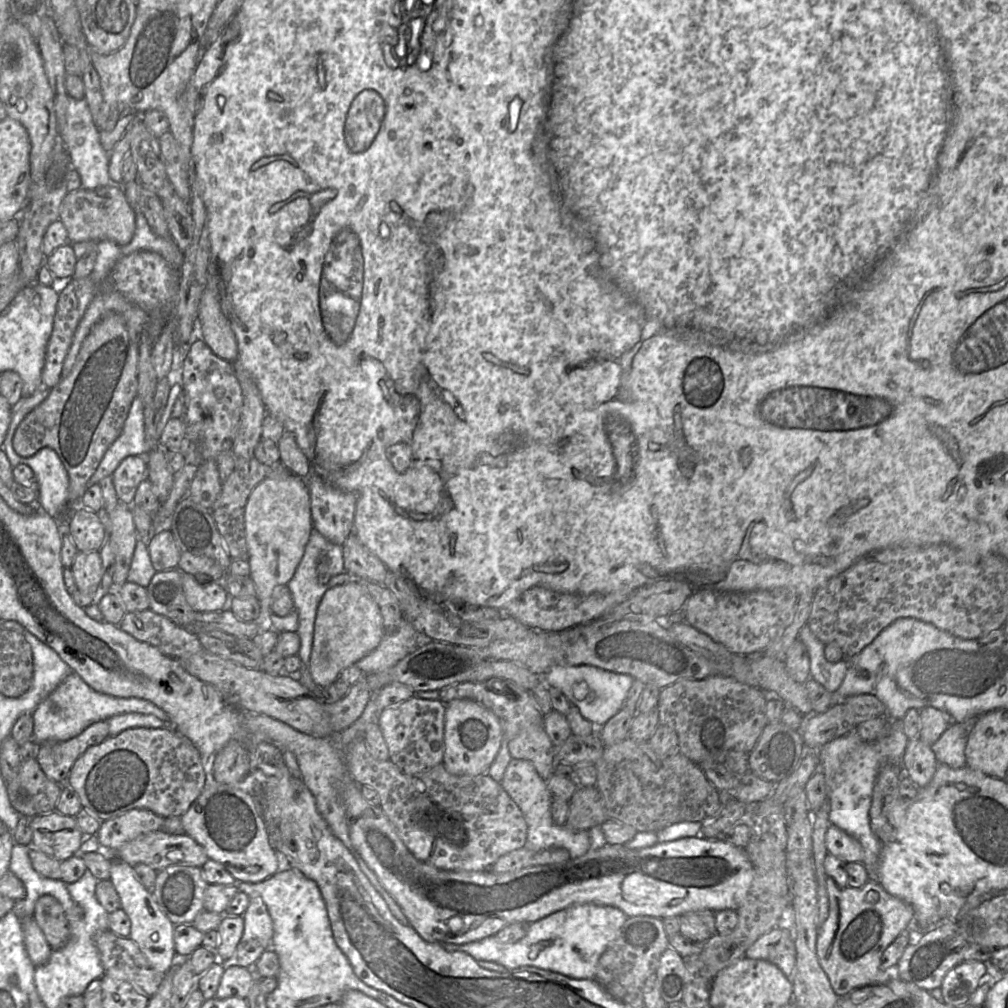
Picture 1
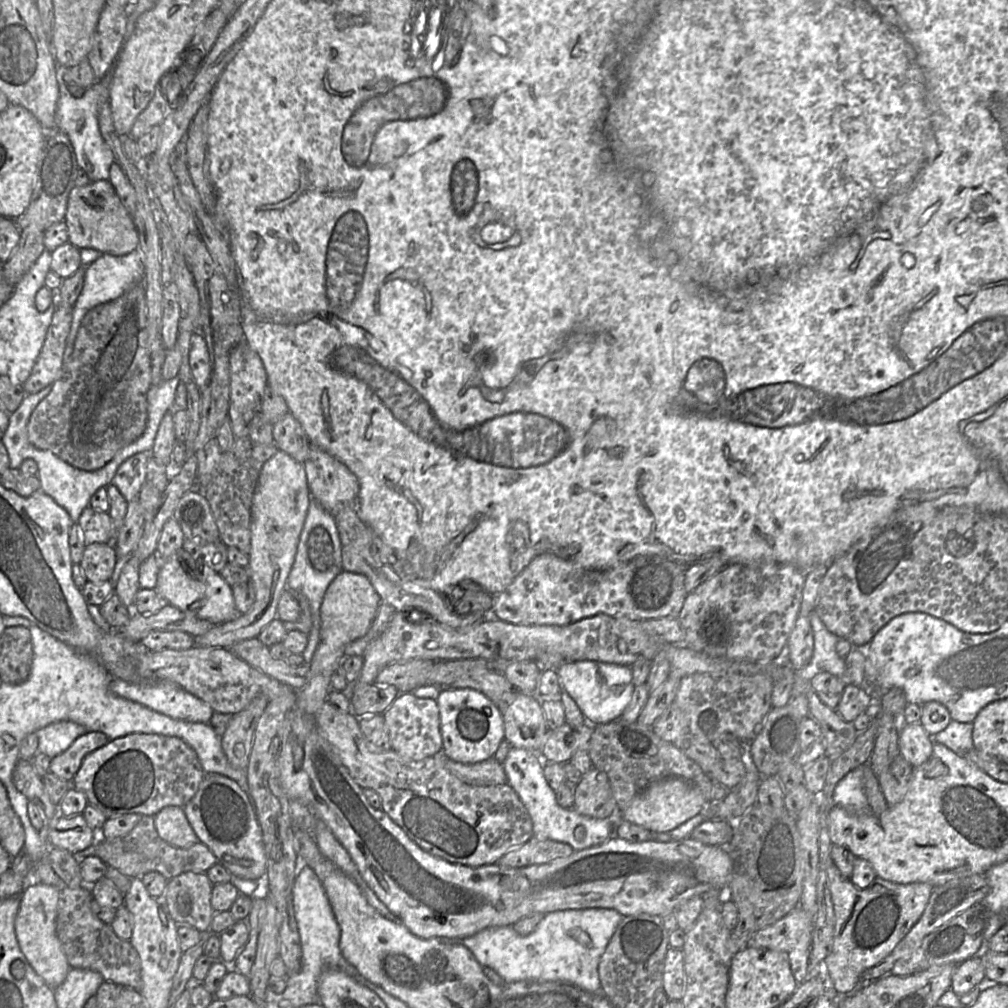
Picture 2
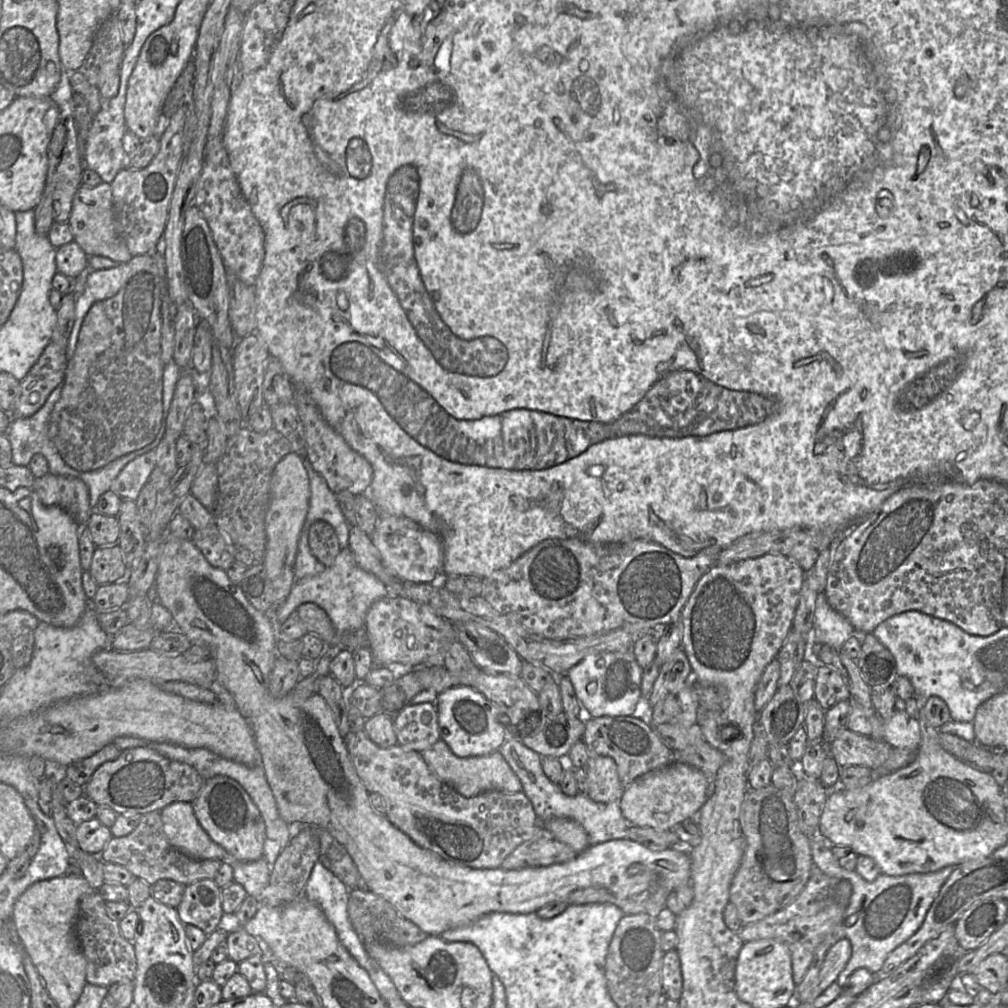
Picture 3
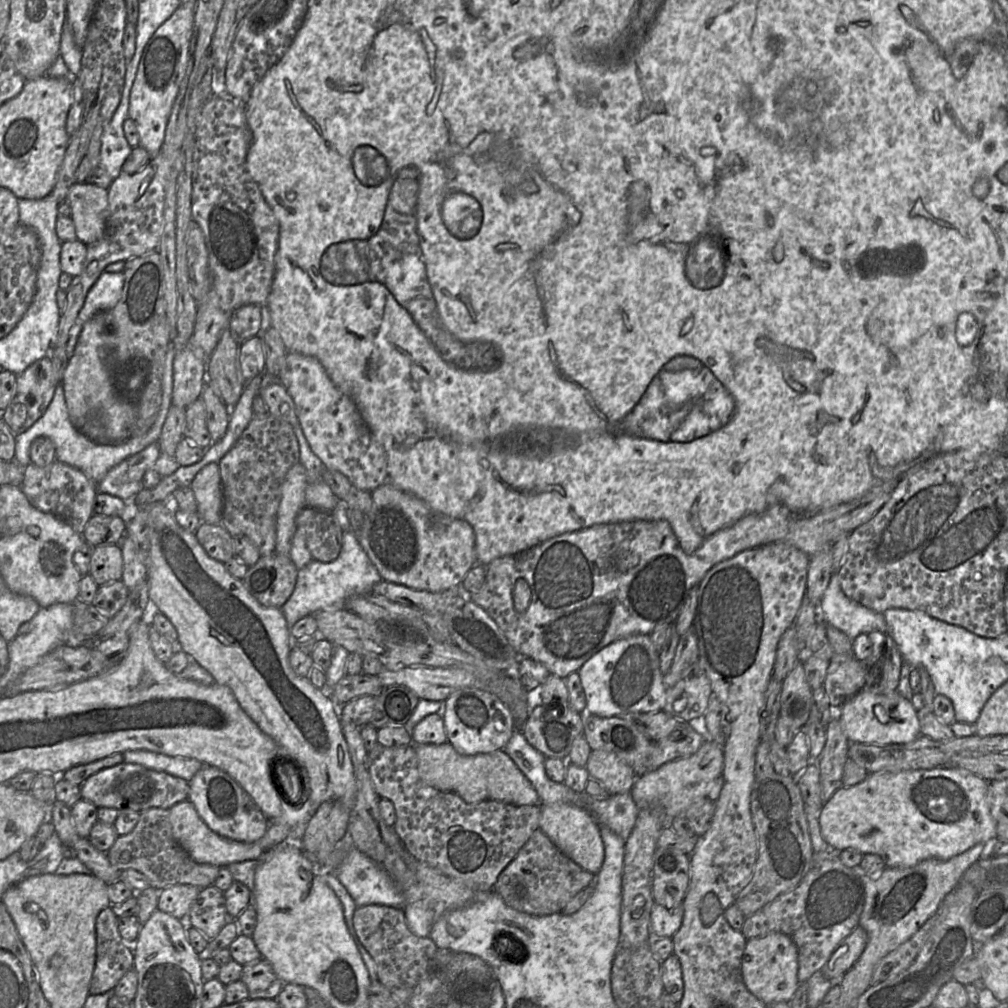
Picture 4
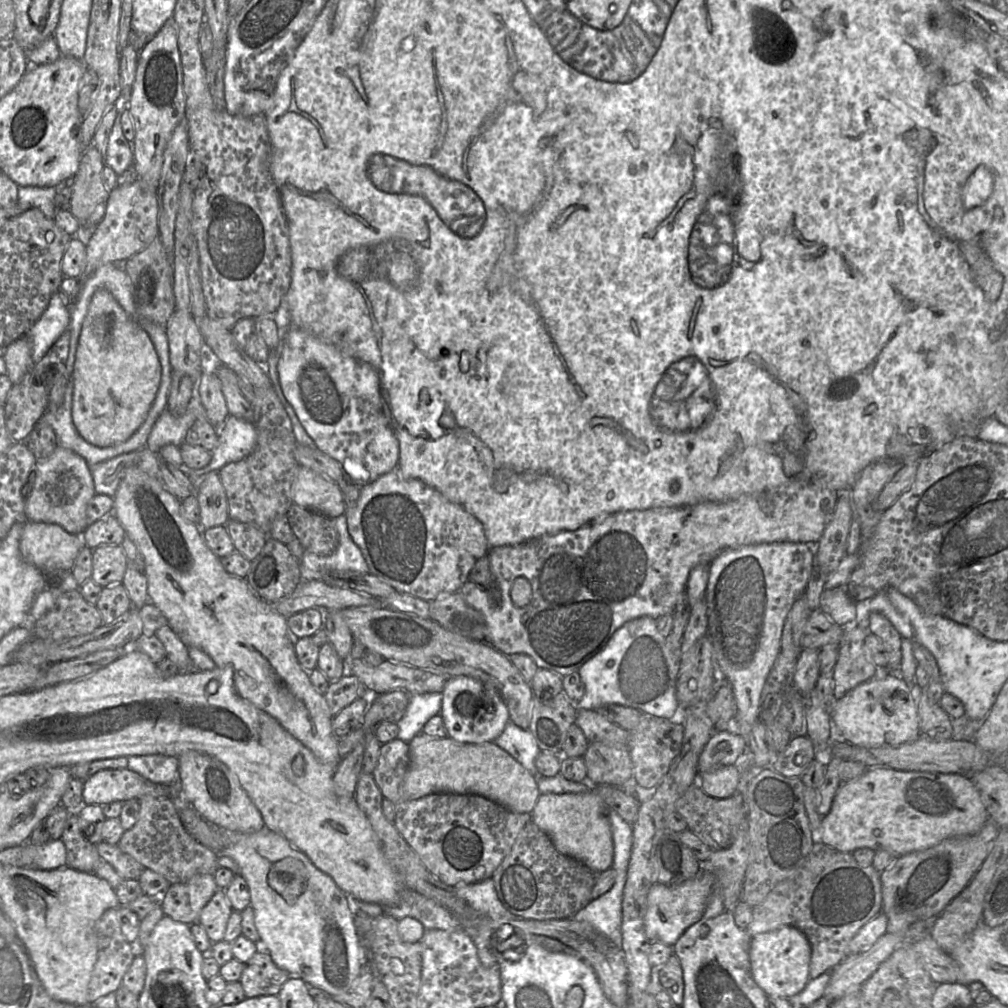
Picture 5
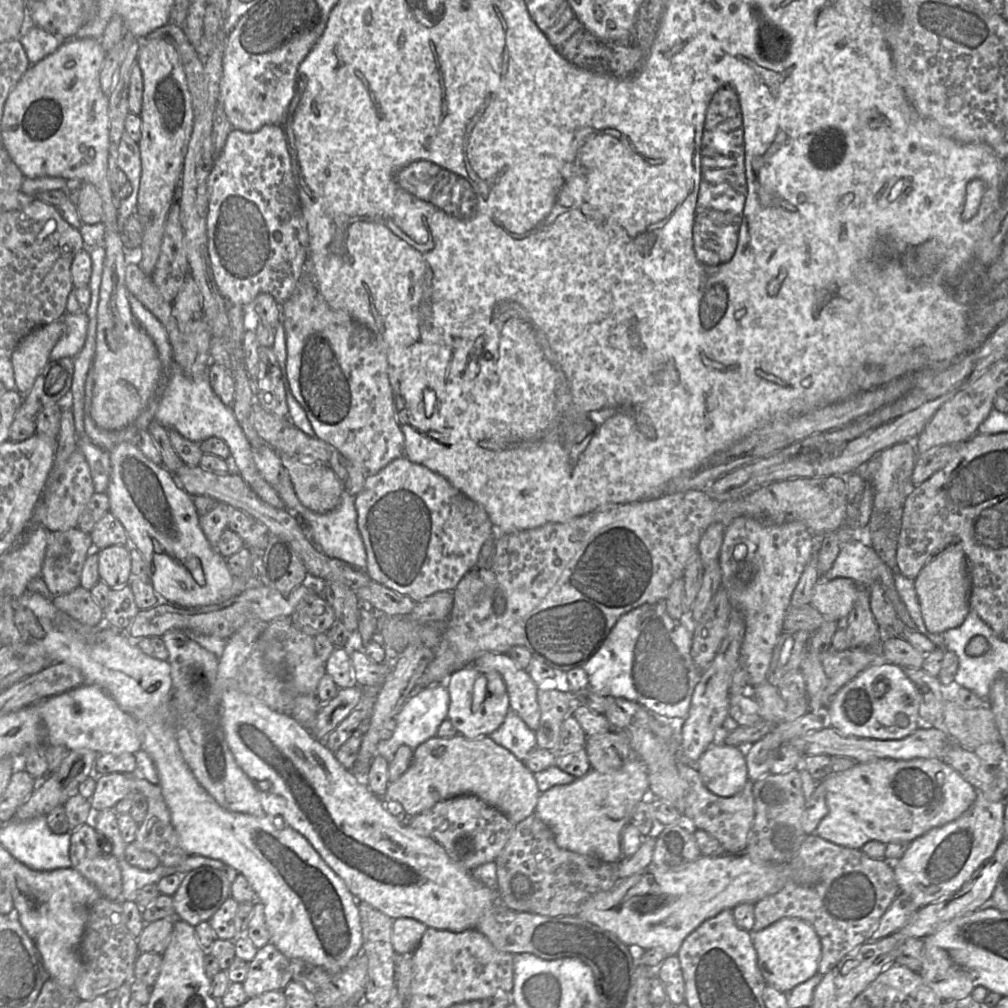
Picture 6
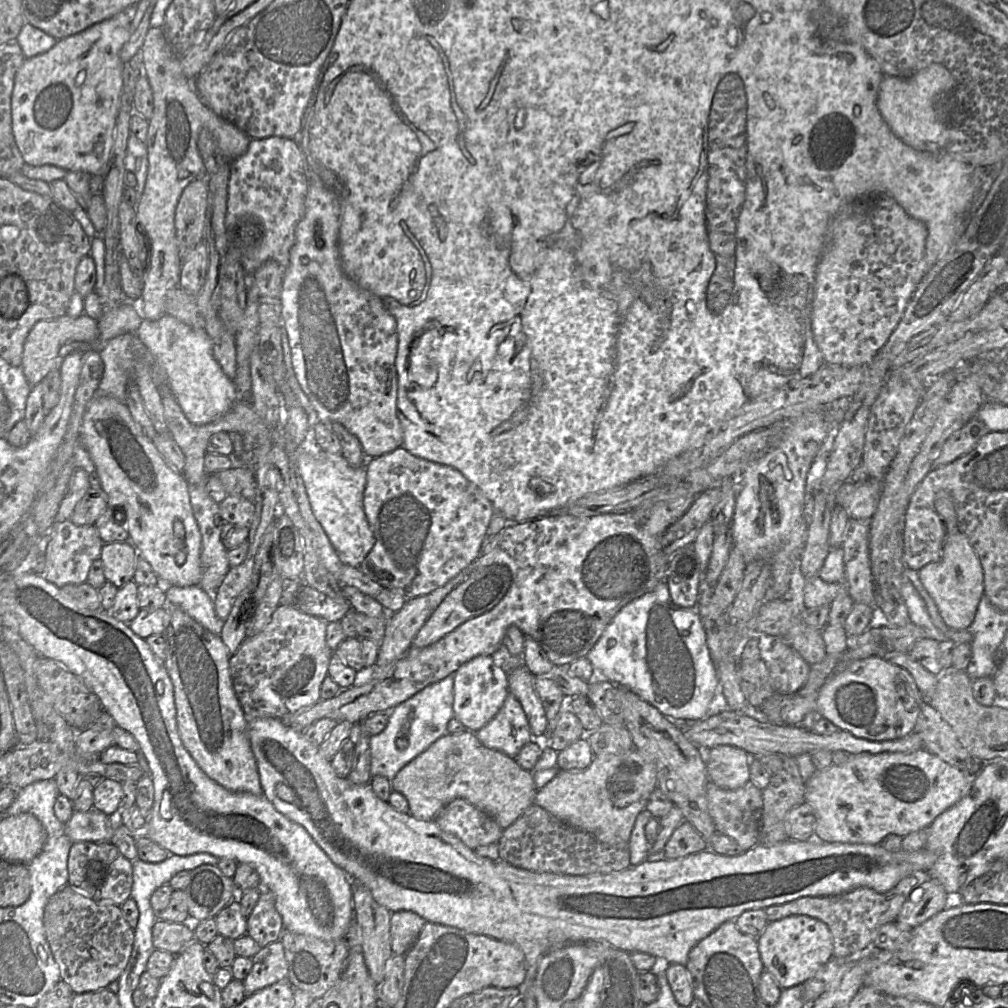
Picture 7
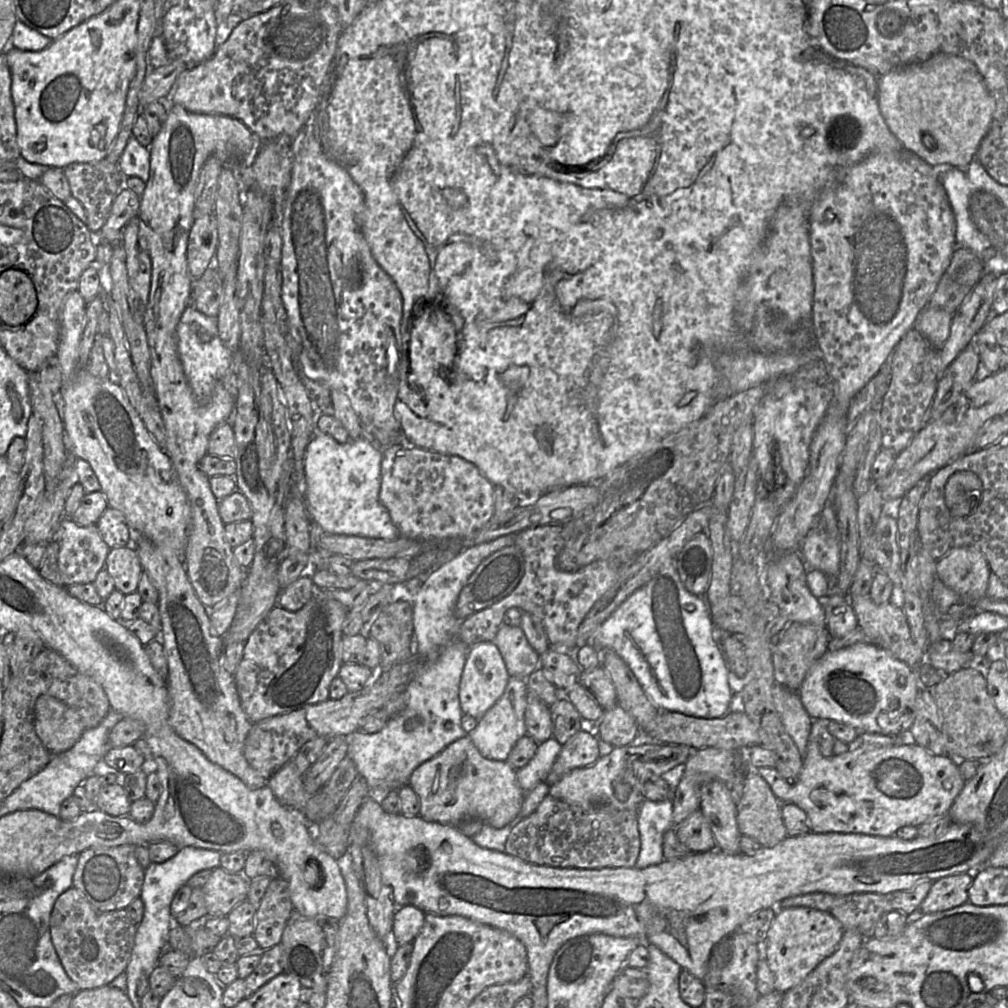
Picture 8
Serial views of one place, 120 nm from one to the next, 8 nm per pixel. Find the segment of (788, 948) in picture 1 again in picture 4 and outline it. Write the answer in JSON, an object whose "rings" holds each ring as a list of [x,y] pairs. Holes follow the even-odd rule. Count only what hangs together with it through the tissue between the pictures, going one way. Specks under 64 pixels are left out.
{"rings":[[[813,852],[809,870],[800,883],[746,917],[740,930],[747,940],[771,932],[789,936],[798,950],[800,983],[820,974],[836,947],[859,926],[865,901],[863,875],[867,874],[859,866],[845,866],[838,852]]]}

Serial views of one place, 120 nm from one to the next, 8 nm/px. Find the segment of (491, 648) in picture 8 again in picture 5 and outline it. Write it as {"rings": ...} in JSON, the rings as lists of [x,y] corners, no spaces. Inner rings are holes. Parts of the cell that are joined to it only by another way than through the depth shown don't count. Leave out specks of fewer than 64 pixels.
{"rings":[[[455,676],[447,679],[442,690],[442,717],[447,736],[460,743],[493,742],[510,721],[507,706],[498,691],[477,678]]]}

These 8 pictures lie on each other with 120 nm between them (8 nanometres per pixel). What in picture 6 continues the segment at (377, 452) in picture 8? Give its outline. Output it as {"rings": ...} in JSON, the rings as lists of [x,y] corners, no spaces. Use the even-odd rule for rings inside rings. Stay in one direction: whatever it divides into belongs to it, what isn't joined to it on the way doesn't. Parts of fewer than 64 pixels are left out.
{"rings":[[[344,492],[342,498],[333,510],[326,513],[316,513],[302,507],[301,522],[305,524],[312,537],[312,543],[326,556],[337,558],[353,567],[365,570],[366,551],[357,527],[357,512],[355,496]]]}

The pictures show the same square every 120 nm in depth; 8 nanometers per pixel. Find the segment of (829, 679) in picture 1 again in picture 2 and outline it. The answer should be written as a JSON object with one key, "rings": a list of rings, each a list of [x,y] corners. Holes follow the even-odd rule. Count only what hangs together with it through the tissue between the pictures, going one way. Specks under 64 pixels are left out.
{"rings":[[[814,610],[809,617],[814,640],[813,654],[809,664],[797,671],[797,675],[810,681],[817,673],[826,671],[845,679],[845,659],[836,652],[836,643],[839,638],[825,627]]]}

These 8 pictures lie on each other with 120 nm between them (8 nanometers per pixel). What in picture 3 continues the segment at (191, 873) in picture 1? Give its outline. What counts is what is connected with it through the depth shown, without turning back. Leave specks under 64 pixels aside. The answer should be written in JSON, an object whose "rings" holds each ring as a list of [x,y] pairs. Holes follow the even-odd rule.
{"rings":[[[202,879],[186,885],[177,912],[185,925],[191,924],[206,935],[212,934],[218,929],[224,914],[221,888],[213,879]]]}

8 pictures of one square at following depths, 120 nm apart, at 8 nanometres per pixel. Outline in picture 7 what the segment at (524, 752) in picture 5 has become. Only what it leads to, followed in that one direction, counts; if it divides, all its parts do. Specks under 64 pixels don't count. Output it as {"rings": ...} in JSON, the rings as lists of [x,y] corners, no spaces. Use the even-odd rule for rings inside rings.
{"rings":[[[511,693],[497,714],[475,733],[487,748],[500,751],[514,758],[520,749],[534,739],[527,717],[520,702]]]}

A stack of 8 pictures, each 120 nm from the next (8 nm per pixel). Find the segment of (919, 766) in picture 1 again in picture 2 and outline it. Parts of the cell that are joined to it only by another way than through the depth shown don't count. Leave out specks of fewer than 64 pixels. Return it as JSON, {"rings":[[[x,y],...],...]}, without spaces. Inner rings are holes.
{"rings":[[[919,723],[906,724],[898,737],[900,754],[914,768],[926,762],[933,749],[933,739]]]}

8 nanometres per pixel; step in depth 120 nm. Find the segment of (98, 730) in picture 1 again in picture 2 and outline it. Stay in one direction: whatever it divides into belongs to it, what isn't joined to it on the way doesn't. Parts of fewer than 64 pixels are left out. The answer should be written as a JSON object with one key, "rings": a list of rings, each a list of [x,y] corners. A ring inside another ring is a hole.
{"rings":[[[86,732],[78,737],[67,750],[51,759],[50,773],[62,780],[72,782],[84,758],[109,741],[107,735],[102,732]]]}

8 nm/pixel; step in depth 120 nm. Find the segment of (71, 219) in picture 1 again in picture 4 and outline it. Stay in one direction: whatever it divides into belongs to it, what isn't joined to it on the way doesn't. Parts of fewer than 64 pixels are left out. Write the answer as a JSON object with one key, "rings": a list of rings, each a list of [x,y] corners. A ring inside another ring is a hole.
{"rings":[[[76,182],[68,190],[66,200],[71,207],[76,239],[85,245],[100,240],[106,229],[108,190],[89,182]]]}

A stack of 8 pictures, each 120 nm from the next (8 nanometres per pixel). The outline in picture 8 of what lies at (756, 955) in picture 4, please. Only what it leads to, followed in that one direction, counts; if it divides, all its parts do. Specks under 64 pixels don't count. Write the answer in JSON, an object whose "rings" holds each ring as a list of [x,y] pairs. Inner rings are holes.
{"rings":[[[808,907],[780,909],[762,945],[762,957],[774,975],[775,991],[785,993],[797,986],[818,964],[837,950],[843,934],[842,924],[827,912]]]}

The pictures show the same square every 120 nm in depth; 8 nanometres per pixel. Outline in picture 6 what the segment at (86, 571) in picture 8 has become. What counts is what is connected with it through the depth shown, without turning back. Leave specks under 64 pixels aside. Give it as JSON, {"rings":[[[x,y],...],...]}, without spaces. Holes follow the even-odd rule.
{"rings":[[[77,527],[48,533],[41,577],[54,597],[80,586],[84,562],[93,549],[90,534]]]}

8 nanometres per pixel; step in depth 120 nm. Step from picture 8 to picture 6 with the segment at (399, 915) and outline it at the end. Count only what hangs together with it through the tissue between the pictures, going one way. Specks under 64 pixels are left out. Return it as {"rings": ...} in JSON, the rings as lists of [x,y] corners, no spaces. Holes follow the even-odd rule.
{"rings":[[[412,918],[393,919],[391,932],[393,950],[398,955],[411,954],[427,928],[423,923]]]}

